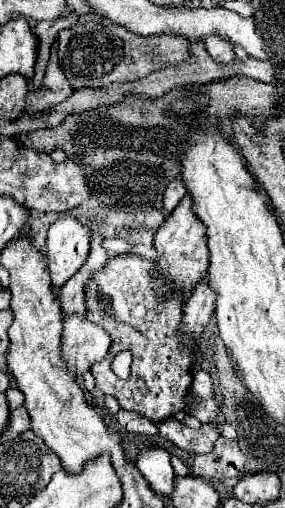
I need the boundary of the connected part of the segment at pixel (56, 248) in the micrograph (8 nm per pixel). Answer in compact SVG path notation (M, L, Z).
M62 216L50 226L46 248L52 286L62 288L88 258L90 230L84 228L84 224L76 218Z

